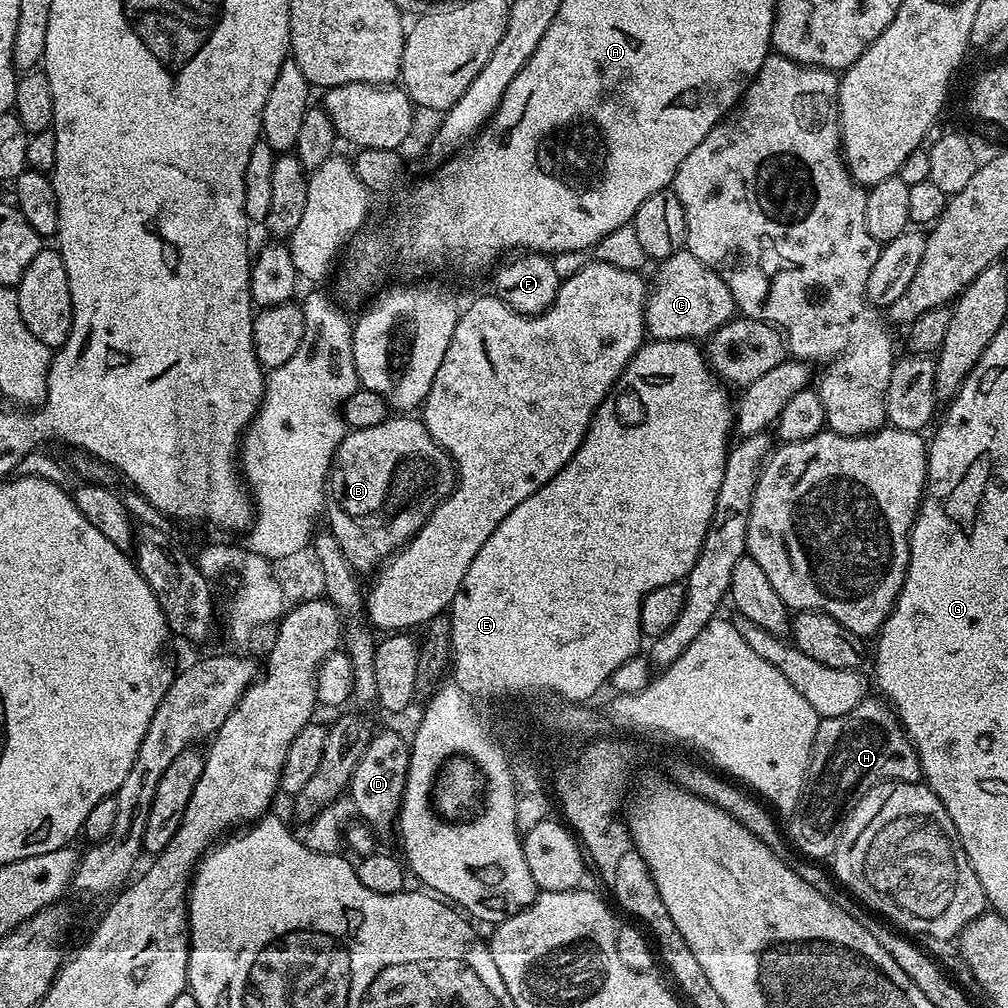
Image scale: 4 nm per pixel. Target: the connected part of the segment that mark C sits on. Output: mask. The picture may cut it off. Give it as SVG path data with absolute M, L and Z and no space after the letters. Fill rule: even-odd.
M687 250L676 251L659 261L658 268L660 277L656 288L654 284L651 289L646 309L646 332L651 339L700 342L733 319L737 306L726 282L722 282L714 270L698 262L694 254Z

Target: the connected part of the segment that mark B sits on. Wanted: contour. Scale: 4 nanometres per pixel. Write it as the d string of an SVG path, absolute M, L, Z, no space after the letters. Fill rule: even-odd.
M396 414L393 417L393 420L392 417L385 419L380 425L351 429L332 455L332 467L327 472L327 527L332 536L338 538L342 554L346 554L357 570L375 569L403 548L456 487L456 469L452 458L436 445L423 419L412 414Z

